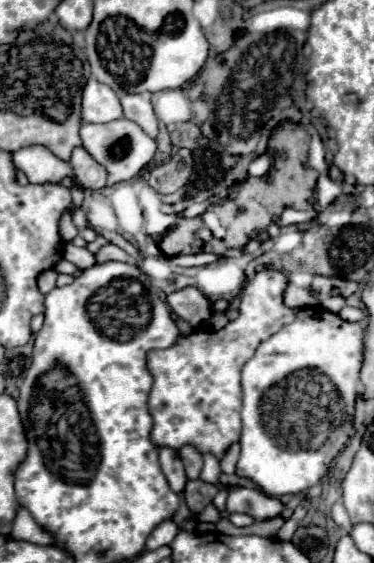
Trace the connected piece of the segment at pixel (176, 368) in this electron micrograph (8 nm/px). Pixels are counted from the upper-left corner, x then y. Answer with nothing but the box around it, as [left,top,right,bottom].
[146,269,296,459]

